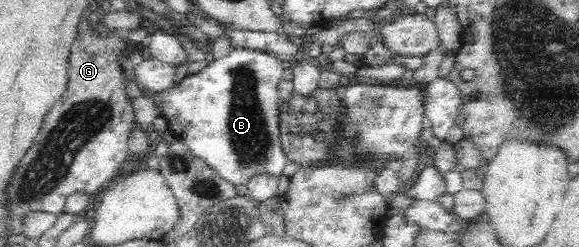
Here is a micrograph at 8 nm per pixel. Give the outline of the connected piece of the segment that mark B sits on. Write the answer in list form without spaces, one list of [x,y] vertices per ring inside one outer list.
[[[234,49],[221,59],[212,59],[198,73],[187,74],[179,83],[174,84],[162,93],[154,95],[141,93],[136,83],[124,75],[123,84],[126,97],[130,99],[148,97],[159,107],[161,116],[168,122],[169,129],[178,140],[184,142],[195,156],[198,156],[210,168],[232,182],[235,186],[246,184],[247,179],[255,173],[270,173],[277,178],[283,175],[282,167],[286,156],[280,147],[280,131],[278,131],[278,80],[287,66],[284,58],[277,58],[262,50]]]

